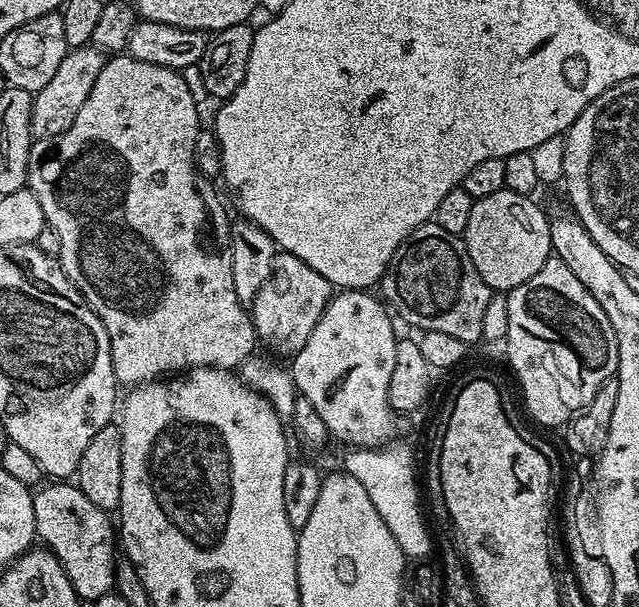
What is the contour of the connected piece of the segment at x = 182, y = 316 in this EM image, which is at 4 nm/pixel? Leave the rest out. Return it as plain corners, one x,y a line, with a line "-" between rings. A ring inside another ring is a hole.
118,52
108,59
103,68
103,72
99,72
99,76
95,79
95,85
91,87
91,96
87,96
86,102
75,115
75,120
71,121
71,126
65,132
55,138
39,138
29,147
29,177
27,179
27,187
35,194
39,205
43,210
47,225
55,230
56,235
60,239
59,252
56,257
61,263
63,272
77,286
77,291
85,297
85,303
95,311
99,316
99,320
103,320
103,328
107,328
107,336
111,344
111,364
113,371
117,377
118,383
122,387
132,388
140,386
143,382
151,382
154,380
164,379
166,376
176,375
178,372
188,372
190,370
198,370
204,366
216,366
218,370
232,371
234,368
240,367
242,362
246,362
254,353
253,345
257,346
259,339
253,326
253,319
250,311
247,309
246,303
239,300
239,296
235,296
235,276
231,272
231,218
225,215
225,206
221,203
221,198
217,195
217,190
213,187
214,183
209,180
203,180
201,174
197,171
197,159
195,151
197,148
197,131
199,123
197,123
197,102
193,99
193,90
185,83
186,75
180,70
172,70
172,68
163,68
159,64
147,64
147,60
135,60
127,52

